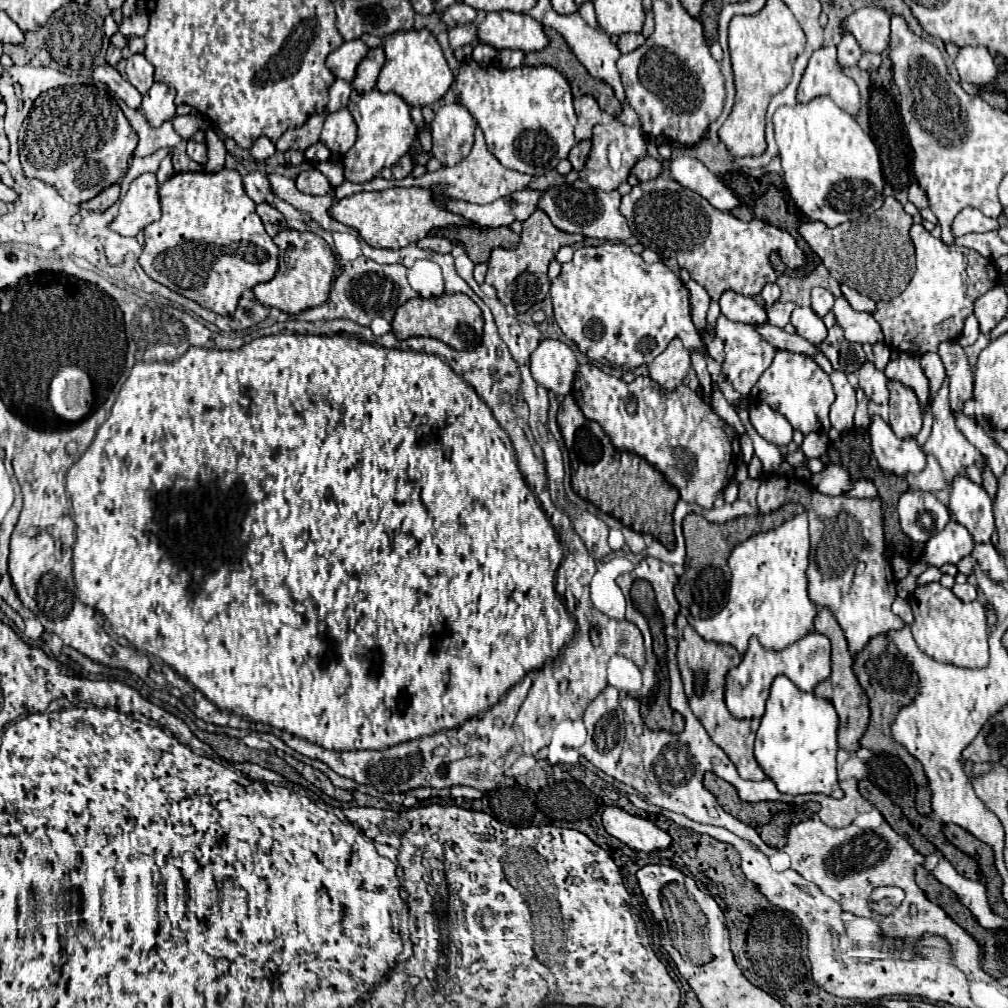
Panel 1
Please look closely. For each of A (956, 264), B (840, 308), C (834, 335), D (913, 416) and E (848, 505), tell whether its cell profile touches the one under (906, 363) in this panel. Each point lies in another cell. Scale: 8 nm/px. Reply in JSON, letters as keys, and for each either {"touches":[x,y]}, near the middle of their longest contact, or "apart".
{"A":{"touches":[910,352]},"B":"apart","C":"apart","D":{"touches":[910,388]},"E":"apart"}

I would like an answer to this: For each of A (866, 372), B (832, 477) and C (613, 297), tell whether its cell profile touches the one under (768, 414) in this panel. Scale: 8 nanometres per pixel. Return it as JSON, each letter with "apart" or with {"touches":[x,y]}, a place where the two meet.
{"A":"apart","B":"apart","C":{"touches":[748,413]}}

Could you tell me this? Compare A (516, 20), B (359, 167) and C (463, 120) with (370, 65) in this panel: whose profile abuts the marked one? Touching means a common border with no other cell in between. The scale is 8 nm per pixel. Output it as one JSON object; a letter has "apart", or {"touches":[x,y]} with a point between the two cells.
{"A":"apart","B":{"touches":[364,93]},"C":"apart"}

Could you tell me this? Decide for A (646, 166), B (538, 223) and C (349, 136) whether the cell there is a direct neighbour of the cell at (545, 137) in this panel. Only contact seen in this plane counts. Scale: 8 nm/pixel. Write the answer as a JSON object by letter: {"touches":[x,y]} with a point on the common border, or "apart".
{"A":"apart","B":"apart","C":"apart"}

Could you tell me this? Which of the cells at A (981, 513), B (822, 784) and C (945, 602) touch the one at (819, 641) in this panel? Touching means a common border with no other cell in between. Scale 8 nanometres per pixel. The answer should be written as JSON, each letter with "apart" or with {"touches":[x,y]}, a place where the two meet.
{"A":"apart","B":{"touches":[772,683]},"C":"apart"}

